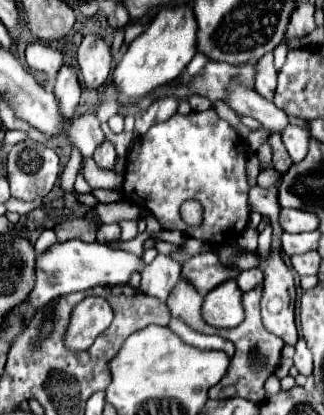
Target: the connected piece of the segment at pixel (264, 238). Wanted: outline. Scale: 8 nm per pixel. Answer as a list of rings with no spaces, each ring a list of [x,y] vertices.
[[[268,219],[264,231],[260,233],[260,241],[258,241],[260,255],[268,255],[268,251],[270,251],[270,237],[272,237],[272,225],[270,225],[270,219]]]

